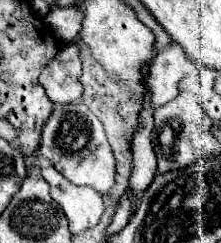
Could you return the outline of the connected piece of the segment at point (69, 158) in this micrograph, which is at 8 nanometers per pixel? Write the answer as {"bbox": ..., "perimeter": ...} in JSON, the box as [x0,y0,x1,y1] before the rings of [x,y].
{"bbox":[39,104,115,196],"perimeter":[[[85,104],[55,106],[53,114],[43,126],[39,152],[53,164],[59,174],[77,186],[91,186],[101,196],[107,196],[115,186],[115,158],[103,124]]]}

